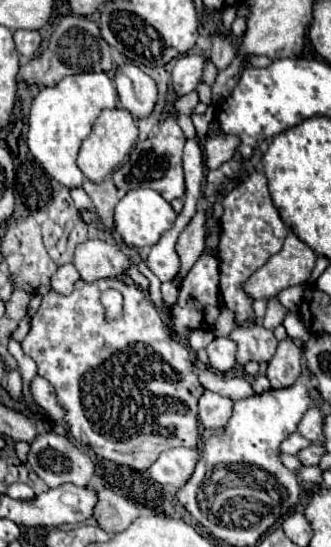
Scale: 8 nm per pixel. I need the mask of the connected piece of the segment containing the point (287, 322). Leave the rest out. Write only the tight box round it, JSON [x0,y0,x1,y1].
[284,313,310,345]

